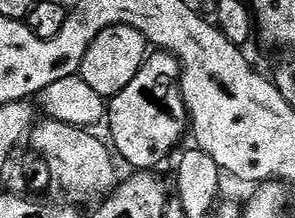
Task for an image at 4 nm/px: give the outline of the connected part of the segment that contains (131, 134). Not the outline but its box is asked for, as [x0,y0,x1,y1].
[108,50,190,169]

